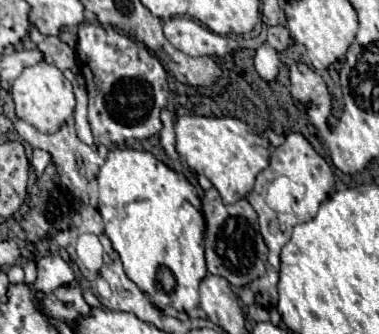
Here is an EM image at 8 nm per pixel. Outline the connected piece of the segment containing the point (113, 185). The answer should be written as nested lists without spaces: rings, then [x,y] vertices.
[[[109,150],[105,164],[97,174],[99,182],[99,212],[103,216],[105,234],[119,252],[125,274],[139,286],[143,294],[155,304],[171,304],[179,300],[181,310],[191,310],[199,304],[199,282],[205,278],[203,232],[205,220],[201,214],[201,200],[195,186],[179,172],[157,160],[145,150]]]

